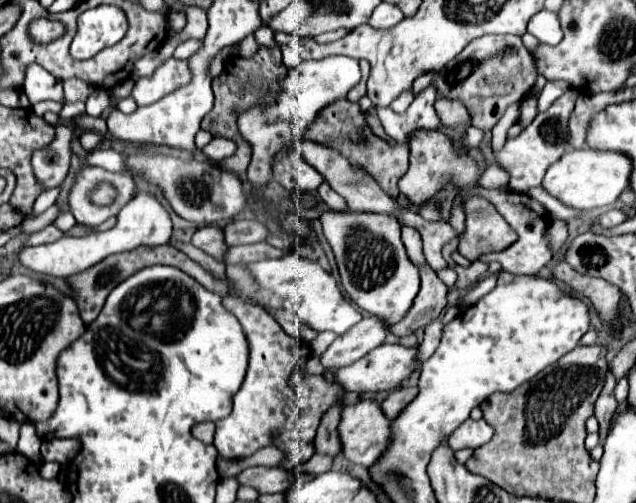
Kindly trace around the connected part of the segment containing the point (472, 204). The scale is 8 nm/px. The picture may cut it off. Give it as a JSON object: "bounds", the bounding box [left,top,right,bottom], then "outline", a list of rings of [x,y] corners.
{"bounds":[458,197,516,261],"outline":[[[470,197],[464,203],[466,231],[459,236],[458,253],[470,261],[480,255],[502,251],[516,241],[514,229],[500,217],[494,205],[482,197]]]}

